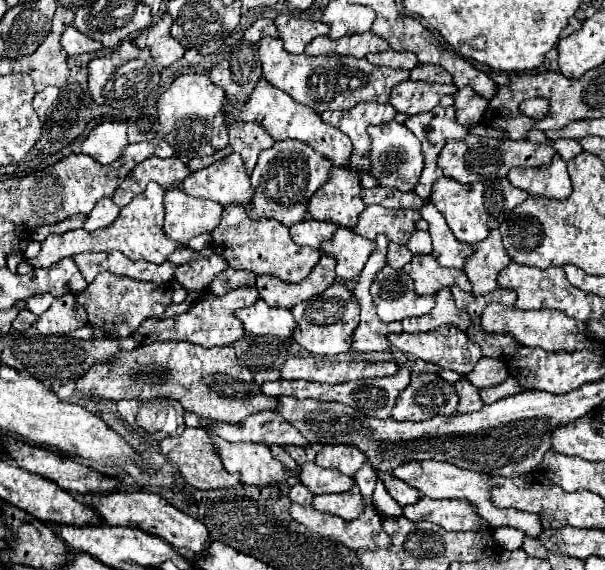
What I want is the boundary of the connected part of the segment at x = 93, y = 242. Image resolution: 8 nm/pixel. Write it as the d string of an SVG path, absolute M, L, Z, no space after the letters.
M149 182L145 192L135 196L129 206L121 208L119 218L111 226L101 228L97 232L87 232L81 228L81 230L71 230L65 234L53 234L41 244L39 254L35 258L31 258L29 264L33 268L45 268L45 266L57 264L59 260L63 260L67 256L75 256L79 252L109 252L109 250L119 250L129 260L147 260L147 262L161 264L167 260L167 256L171 252L177 250L177 244L173 244L173 240L169 240L165 236L165 230L161 228L161 220L163 220L163 212L165 212L163 202L165 202L165 190L159 184Z

